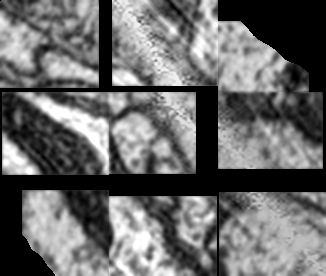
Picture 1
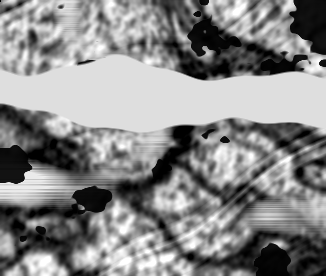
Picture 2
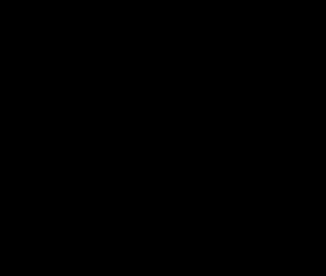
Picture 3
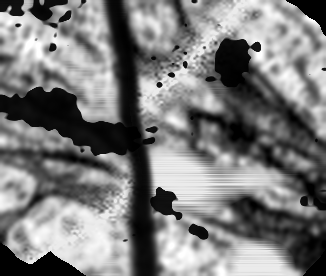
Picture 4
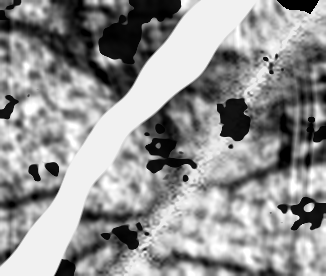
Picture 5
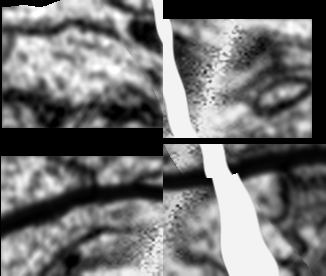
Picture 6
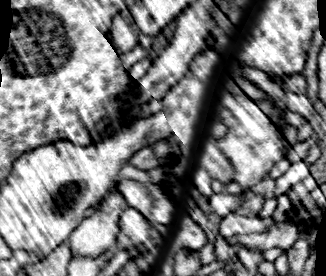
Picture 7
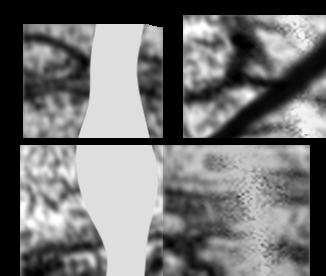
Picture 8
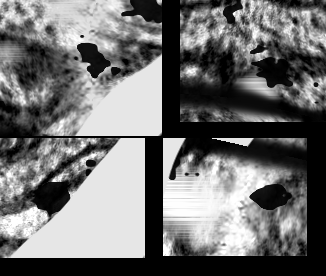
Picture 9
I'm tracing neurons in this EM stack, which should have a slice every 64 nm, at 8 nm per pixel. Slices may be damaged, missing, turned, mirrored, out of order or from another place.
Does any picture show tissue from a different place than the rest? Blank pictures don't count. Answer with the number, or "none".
7

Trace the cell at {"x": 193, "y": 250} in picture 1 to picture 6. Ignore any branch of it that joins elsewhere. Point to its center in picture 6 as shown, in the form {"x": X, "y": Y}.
{"x": 115, "y": 176}

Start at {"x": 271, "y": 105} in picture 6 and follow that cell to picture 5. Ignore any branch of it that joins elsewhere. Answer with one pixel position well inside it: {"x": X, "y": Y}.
{"x": 323, "y": 69}

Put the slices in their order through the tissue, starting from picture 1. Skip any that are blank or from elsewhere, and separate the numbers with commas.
1, 6, 9, 4, 5, 2, 8

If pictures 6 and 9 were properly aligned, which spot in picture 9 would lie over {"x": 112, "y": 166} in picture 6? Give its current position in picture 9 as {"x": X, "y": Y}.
{"x": 292, "y": 98}

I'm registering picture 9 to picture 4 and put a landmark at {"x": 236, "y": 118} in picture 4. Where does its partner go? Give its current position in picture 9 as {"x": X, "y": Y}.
{"x": 44, "y": 115}

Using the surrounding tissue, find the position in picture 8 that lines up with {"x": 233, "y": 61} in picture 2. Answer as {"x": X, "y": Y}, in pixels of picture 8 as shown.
{"x": 204, "y": 215}

